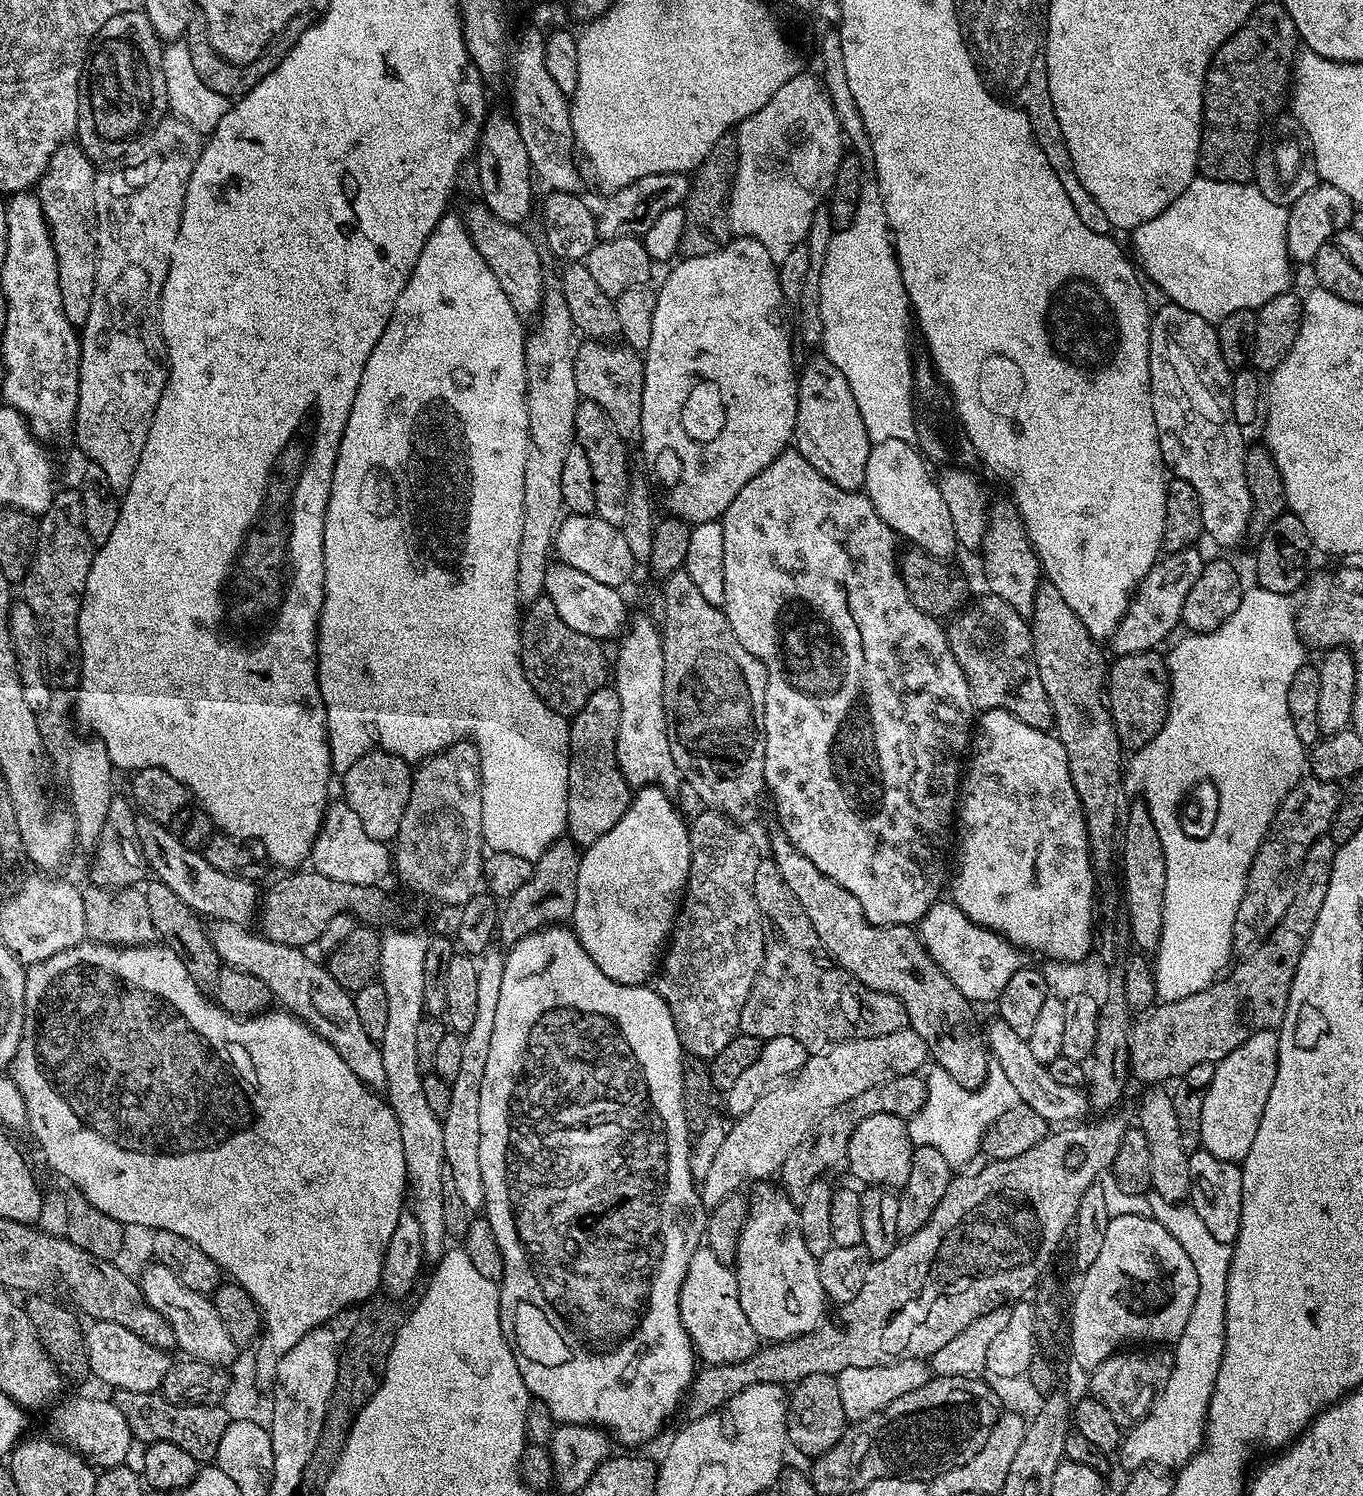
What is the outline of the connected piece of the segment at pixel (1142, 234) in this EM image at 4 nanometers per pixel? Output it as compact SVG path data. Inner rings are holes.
M1197 175L1196 179L1190 182L1190 186L1186 186L1186 190L1182 190L1182 194L1178 194L1178 198L1174 198L1174 202L1170 202L1170 206L1166 206L1166 210L1162 210L1162 214L1158 214L1158 218L1150 218L1150 222L1142 222L1142 226L1138 226L1131 233L1133 248L1131 251L1134 256L1134 251L1136 251L1137 257L1135 256L1135 259L1138 261L1143 275L1145 277L1148 275L1168 295L1165 297L1171 303L1182 306L1182 310L1190 310L1190 314L1198 314L1198 318L1219 322L1222 318L1226 318L1226 314L1230 314L1234 310L1242 310L1243 308L1258 310L1263 304L1270 302L1270 298L1289 291L1291 284L1288 283L1292 280L1294 264L1287 250L1288 213L1289 209L1285 205L1270 202L1270 198L1266 198L1266 194L1262 194L1262 190L1258 190L1255 183L1239 184L1233 180L1211 180L1205 176Z

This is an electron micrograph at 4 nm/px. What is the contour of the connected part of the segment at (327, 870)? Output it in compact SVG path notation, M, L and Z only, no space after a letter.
M332 802L324 811L324 821L312 847L310 864L315 871L326 874L326 878L334 878L334 882L379 885L380 879L390 872L390 848L385 841L370 838L370 834L362 830L358 814L354 814L348 804Z

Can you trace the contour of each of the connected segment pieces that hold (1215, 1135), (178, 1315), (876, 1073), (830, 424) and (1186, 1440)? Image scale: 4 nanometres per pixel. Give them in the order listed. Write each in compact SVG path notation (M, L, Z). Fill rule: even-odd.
M1272 1030L1256 1032L1246 1038L1238 1050L1226 1054L1226 1058L1215 1065L1213 1081L1202 1102L1201 1116L1201 1145L1203 1151L1214 1154L1214 1158L1243 1162L1246 1154L1250 1154L1278 1070L1276 1037L1277 1033Z
M155 1262L149 1263L150 1266L141 1276L138 1276L140 1292L144 1295L144 1301L174 1330L176 1348L185 1357L193 1360L201 1360L207 1364L217 1366L228 1366L228 1363L238 1355L235 1342L226 1334L226 1326L222 1326L222 1318L218 1318L218 1310L214 1310L211 1299L203 1292L190 1290L190 1286L182 1286L166 1266Z
M909 1027L874 1038L839 1040L809 1055L802 1070L762 1094L762 1098L758 1098L758 1102L754 1102L754 1106L750 1106L750 1110L727 1129L725 1142L699 1185L701 1201L711 1206L741 1191L745 1187L743 1184L751 1180L762 1182L766 1176L775 1177L790 1150L794 1150L802 1138L812 1133L820 1117L850 1102L850 1098L865 1090L876 1088L896 1077L919 1073L928 1059L928 1047L917 1032Z
M817 354L805 368L798 372L798 414L794 448L834 486L847 492L854 492L864 487L866 462L872 453L872 439L866 434L862 423L862 413L858 411L858 402L850 390L850 382L842 375L842 370L834 366L828 357Z
M1151 1191L1147 1193L1152 1211L1152 1219L1157 1220L1162 1227L1170 1230L1170 1235L1178 1238L1178 1246L1186 1250L1190 1263L1194 1265L1194 1274L1198 1274L1198 1298L1194 1298L1194 1310L1190 1310L1190 1318L1186 1321L1186 1330L1174 1342L1174 1363L1170 1378L1165 1382L1162 1391L1152 1401L1147 1414L1131 1425L1132 1428L1123 1433L1122 1443L1118 1449L1118 1457L1128 1470L1135 1470L1145 1466L1155 1466L1160 1470L1176 1470L1188 1463L1206 1440L1206 1425L1208 1423L1208 1407L1210 1398L1214 1394L1214 1386L1218 1378L1218 1366L1222 1366L1224 1353L1224 1335L1226 1334L1226 1282L1230 1274L1232 1261L1232 1245L1218 1242L1214 1234L1210 1234L1202 1218L1198 1218L1198 1210L1194 1210L1191 1203L1175 1204L1162 1194Z

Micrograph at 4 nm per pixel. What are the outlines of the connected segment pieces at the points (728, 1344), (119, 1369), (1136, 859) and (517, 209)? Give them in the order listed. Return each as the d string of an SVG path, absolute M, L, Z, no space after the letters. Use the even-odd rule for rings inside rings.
M706 1246L697 1248L690 1258L680 1291L680 1317L697 1357L705 1365L744 1360L761 1347L762 1341L754 1326L750 1326L746 1314L742 1314L735 1271L729 1265L718 1262Z
M93 1320L87 1325L86 1354L88 1370L112 1390L134 1390L135 1392L155 1392L166 1378L166 1370L170 1363L169 1353L163 1348L150 1346L138 1334L126 1330L126 1326L118 1326L118 1322Z
M1143 802L1132 804L1122 820L1122 836L1124 832L1124 849L1118 852L1118 872L1124 875L1124 900L1122 908L1126 913L1128 934L1131 943L1135 943L1142 952L1154 952L1162 938L1162 914L1164 913L1164 891L1166 890L1166 858L1162 850L1162 842L1158 838L1158 830L1154 830L1154 822L1148 813L1148 805Z
M493 111L484 121L484 129L480 131L478 151L474 156L476 172L480 175L480 192L484 195L481 196L482 203L494 214L498 214L498 218L502 218L502 222L523 225L524 219L532 212L532 184L534 185L532 163L526 154L526 142L522 142L513 117L508 114L503 116L502 113L495 112Z

